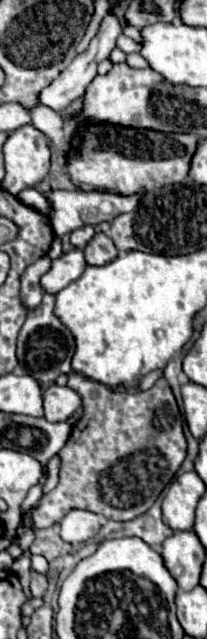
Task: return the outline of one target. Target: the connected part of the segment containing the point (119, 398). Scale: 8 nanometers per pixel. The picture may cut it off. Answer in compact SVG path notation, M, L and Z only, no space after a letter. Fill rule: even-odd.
M69 374L67 386L79 392L85 412L73 426L67 446L59 452L59 484L41 498L33 514L33 526L59 524L73 508L99 510L105 518L121 522L135 520L155 504L165 482L171 482L181 468L187 452L183 418L167 380L159 378L151 390L137 394L113 392L79 374ZM165 406L169 406L169 432L155 422Z

